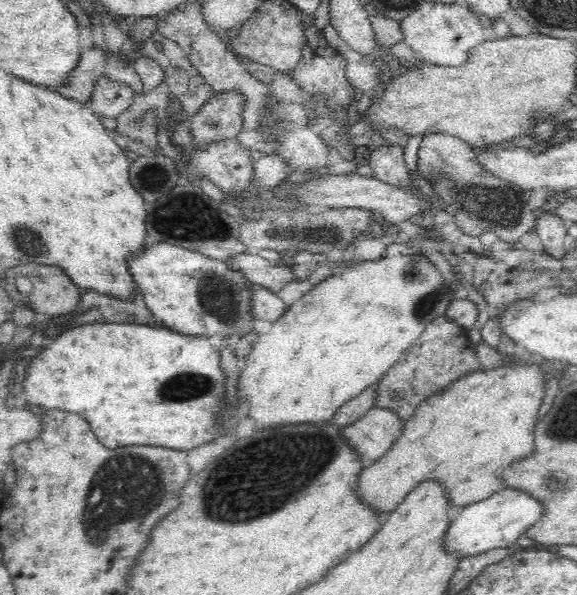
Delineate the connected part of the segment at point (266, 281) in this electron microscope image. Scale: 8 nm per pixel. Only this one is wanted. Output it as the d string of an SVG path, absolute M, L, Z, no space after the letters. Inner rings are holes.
M256 252L239 253L233 255L226 262L231 269L243 273L247 281L259 285L279 294L279 291L289 282L299 281L287 266L272 265L267 259Z

